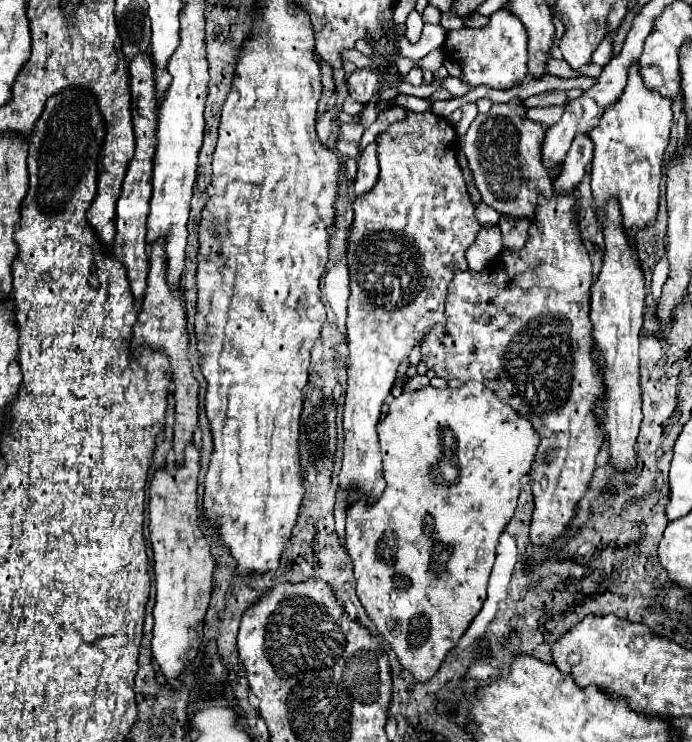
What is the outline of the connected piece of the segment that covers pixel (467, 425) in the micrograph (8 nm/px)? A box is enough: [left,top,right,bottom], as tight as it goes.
[345,381,539,681]

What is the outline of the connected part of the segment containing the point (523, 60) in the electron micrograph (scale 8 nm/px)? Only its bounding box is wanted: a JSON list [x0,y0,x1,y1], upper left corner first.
[443,9,527,89]

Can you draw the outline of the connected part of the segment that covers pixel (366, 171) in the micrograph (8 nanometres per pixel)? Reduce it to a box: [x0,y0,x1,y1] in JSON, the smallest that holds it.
[353,142,378,195]

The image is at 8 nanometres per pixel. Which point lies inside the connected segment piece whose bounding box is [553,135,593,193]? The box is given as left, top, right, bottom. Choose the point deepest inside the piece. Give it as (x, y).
(581, 152)

